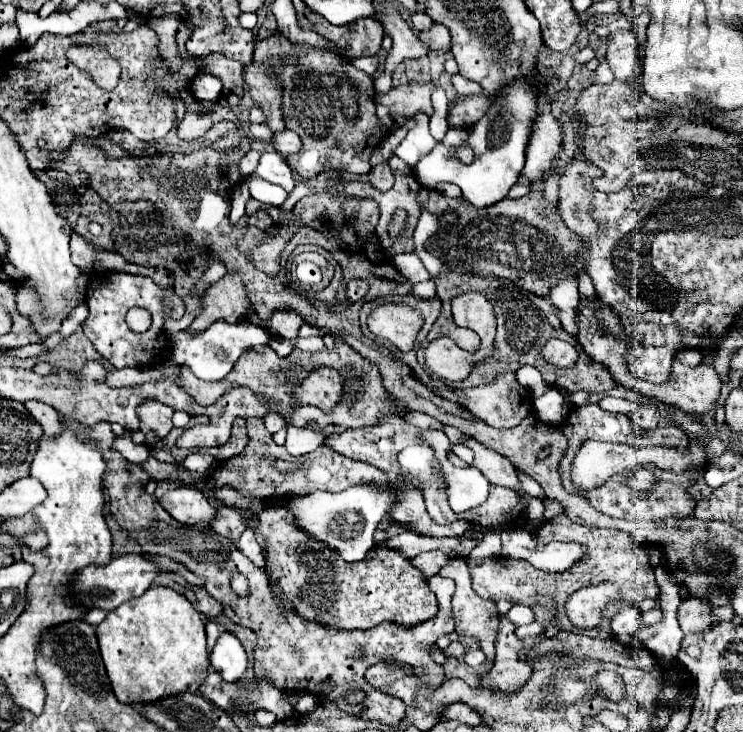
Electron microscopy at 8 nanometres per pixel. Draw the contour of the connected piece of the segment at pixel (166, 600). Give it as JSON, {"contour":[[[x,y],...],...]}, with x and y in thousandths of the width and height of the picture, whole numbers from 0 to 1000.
{"contour":[[[203,799],[190,816],[168,821],[157,829],[157,835],[147,835],[141,848],[131,854],[131,873],[149,939],[157,958],[166,963],[195,963],[230,949],[262,947],[276,930],[284,911],[271,837],[257,827],[252,816],[241,813],[227,802]]]}

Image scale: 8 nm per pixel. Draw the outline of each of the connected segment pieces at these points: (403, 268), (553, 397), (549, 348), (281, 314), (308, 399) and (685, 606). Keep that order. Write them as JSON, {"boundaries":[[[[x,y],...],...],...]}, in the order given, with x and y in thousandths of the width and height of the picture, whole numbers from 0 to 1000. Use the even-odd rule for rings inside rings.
{"boundaries":[[[[542,346],[542,348],[529,351],[529,362],[540,370],[540,376],[553,381],[556,387],[580,381],[577,370],[572,367],[572,362],[567,359],[567,354],[559,346]]],[[[742,529],[734,540],[717,545],[717,561],[723,572],[739,581],[752,581],[769,561],[769,551],[763,548],[763,537]]],[[[742,463],[731,477],[728,477],[731,488],[750,499],[750,501],[771,501],[774,493],[777,493],[777,480],[771,471],[760,469],[760,466],[752,466],[752,463]]],[[[378,422],[378,425],[367,425],[365,436],[362,436],[362,458],[373,458],[373,460],[381,460],[381,463],[389,463],[389,466],[397,466],[400,463],[400,455],[402,455],[402,447],[408,444],[410,439],[405,436],[405,430],[394,422]]],[[[427,501],[416,507],[410,518],[397,523],[394,540],[400,545],[400,556],[424,553],[443,564],[464,540],[464,518],[445,501]]],[[[927,816],[925,821],[917,821],[917,829],[911,832],[911,848],[914,857],[922,867],[927,865],[943,865],[952,862],[954,857],[960,857],[962,846],[957,843],[960,835],[960,824],[943,816]]]]}

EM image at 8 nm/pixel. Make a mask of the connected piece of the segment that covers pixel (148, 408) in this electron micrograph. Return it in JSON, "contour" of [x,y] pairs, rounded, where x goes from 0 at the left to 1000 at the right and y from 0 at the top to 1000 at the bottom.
{"contour":[[[211,548],[190,551],[184,564],[190,575],[187,586],[201,597],[201,602],[203,602],[203,594],[211,594],[211,600],[219,600],[233,585],[233,559],[222,556],[222,551],[211,551]]]}

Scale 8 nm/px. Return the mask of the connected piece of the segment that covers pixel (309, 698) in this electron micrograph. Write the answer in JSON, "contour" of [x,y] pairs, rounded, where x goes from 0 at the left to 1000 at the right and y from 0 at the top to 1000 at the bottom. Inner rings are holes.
{"contour":[[[413,947],[405,952],[405,958],[397,963],[397,971],[400,974],[416,974],[419,969],[424,969],[424,963],[429,960],[429,955],[421,949],[421,947]]]}

